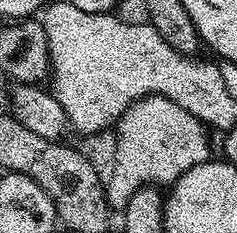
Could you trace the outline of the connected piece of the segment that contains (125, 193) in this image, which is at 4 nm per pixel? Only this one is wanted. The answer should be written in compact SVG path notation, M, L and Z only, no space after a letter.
M150 94L148 98L137 100L119 117L113 133L115 163L111 166L109 190L120 200L130 198L142 186L158 184L170 188L182 174L189 172L189 168L213 158L211 142L207 139L208 127L200 118L181 108L181 104L164 98L162 94Z

